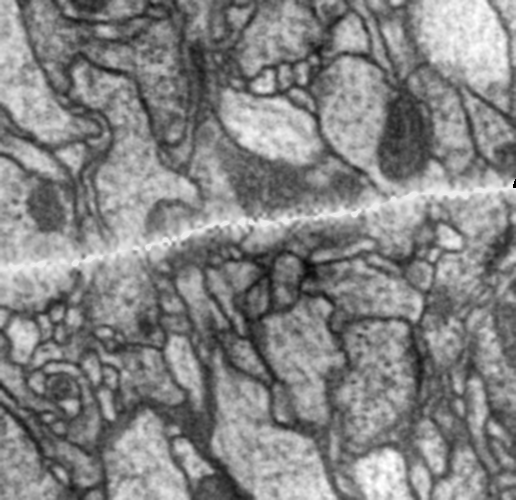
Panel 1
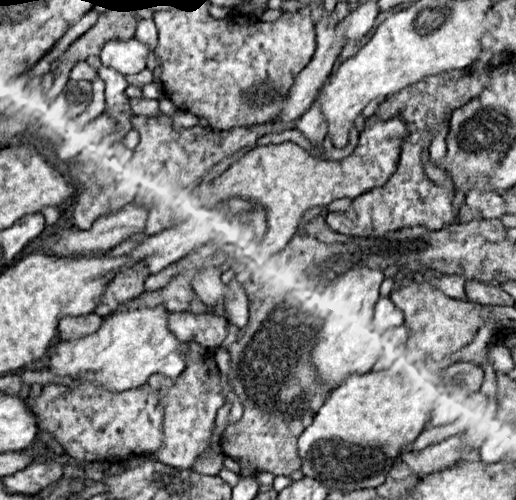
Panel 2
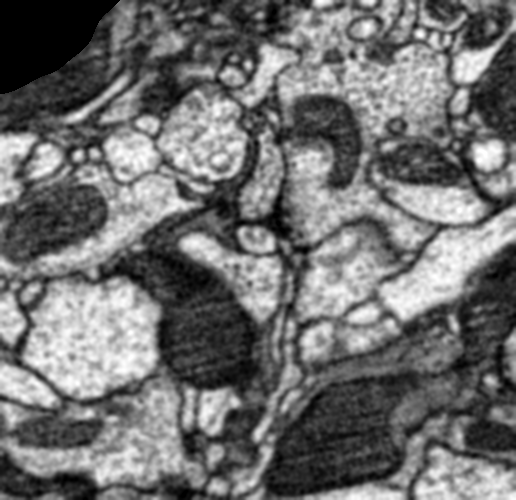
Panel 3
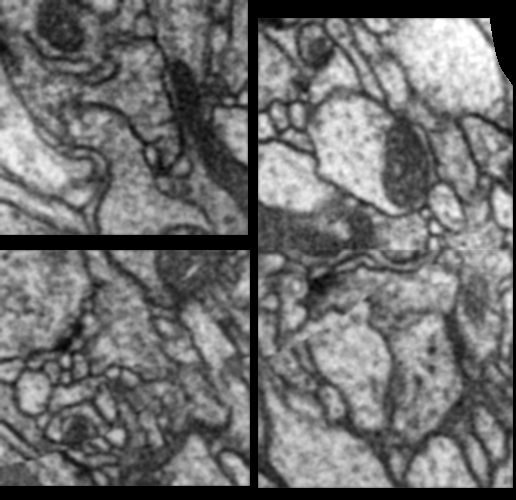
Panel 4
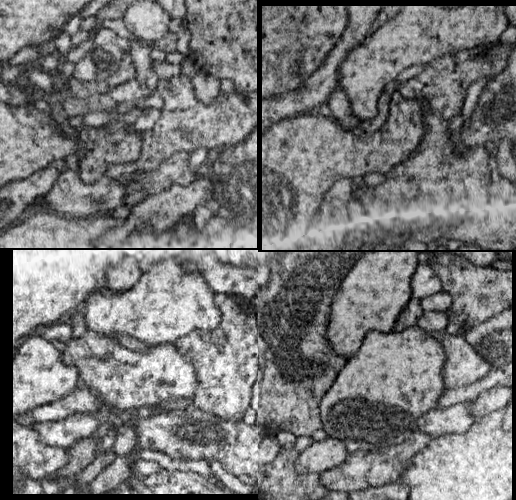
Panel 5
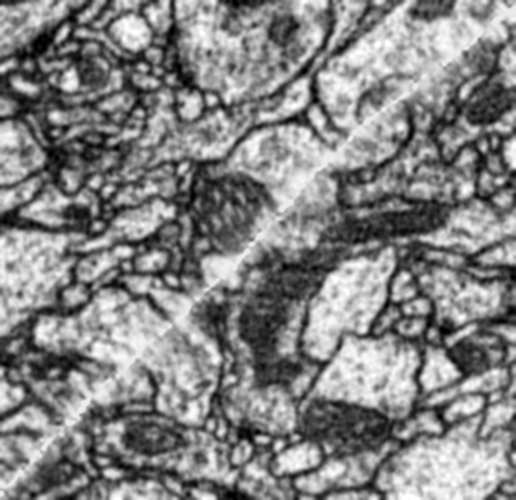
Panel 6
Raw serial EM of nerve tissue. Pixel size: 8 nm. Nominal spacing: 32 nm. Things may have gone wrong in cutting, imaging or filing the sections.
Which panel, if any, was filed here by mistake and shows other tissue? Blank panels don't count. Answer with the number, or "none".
3

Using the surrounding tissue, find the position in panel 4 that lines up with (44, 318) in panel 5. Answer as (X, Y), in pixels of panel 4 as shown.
(384, 474)

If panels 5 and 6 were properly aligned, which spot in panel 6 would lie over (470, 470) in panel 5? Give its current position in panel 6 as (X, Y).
(446, 474)

